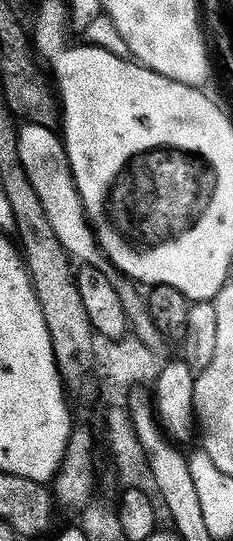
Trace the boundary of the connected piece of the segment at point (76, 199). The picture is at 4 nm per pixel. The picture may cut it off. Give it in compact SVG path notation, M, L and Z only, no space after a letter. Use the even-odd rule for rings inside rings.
M22 122L17 127L17 149L19 161L23 165L23 173L31 183L31 189L43 205L43 213L47 213L47 221L51 221L51 229L55 229L55 237L63 245L63 249L71 257L79 257L81 263L90 263L93 267L101 267L103 256L97 246L97 237L89 221L69 169L65 156L65 145L60 134L56 135L53 127L44 127L34 123Z

